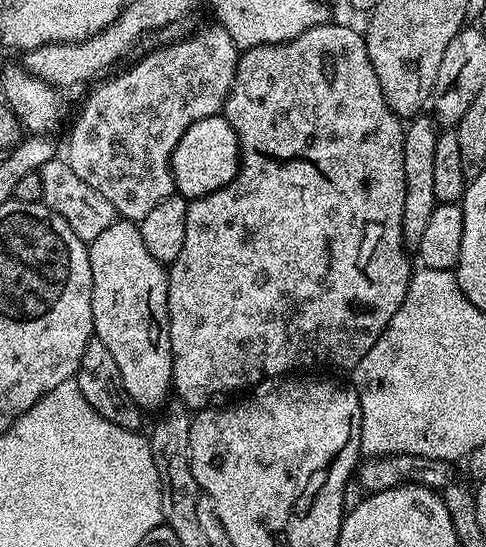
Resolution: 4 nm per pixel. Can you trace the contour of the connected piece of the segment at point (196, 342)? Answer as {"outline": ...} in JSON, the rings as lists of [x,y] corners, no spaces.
{"outline":[[[319,24],[294,38],[285,44],[267,44],[257,48],[249,48],[241,51],[240,61],[236,67],[236,77],[232,83],[232,89],[228,92],[228,97],[224,102],[222,115],[234,126],[236,137],[240,143],[240,173],[234,177],[222,190],[214,194],[206,194],[202,198],[191,201],[186,210],[186,242],[182,242],[182,254],[167,269],[168,273],[168,329],[170,330],[170,346],[172,347],[172,387],[174,396],[179,403],[189,410],[199,410],[207,408],[213,403],[215,396],[224,396],[227,392],[240,392],[251,389],[253,386],[262,383],[263,380],[271,380],[274,376],[295,373],[297,370],[316,370],[312,368],[348,368],[355,369],[362,358],[366,358],[366,350],[378,342],[378,338],[386,330],[390,318],[402,306],[406,298],[408,283],[412,277],[413,265],[408,265],[408,256],[404,235],[402,234],[402,202],[406,198],[406,182],[404,181],[404,171],[402,170],[402,150],[404,149],[404,129],[401,117],[395,116],[390,110],[382,88],[378,82],[378,74],[374,74],[374,66],[370,66],[370,54],[366,54],[366,42],[359,31],[356,32],[348,24]]]}

